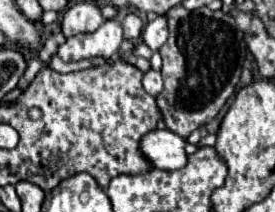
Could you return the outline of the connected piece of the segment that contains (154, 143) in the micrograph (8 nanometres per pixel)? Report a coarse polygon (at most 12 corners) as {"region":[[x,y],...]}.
{"region":[[168,129],[142,137],[140,151],[152,167],[182,169],[186,141]]}

